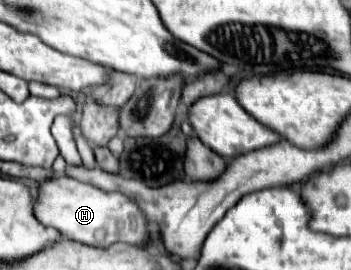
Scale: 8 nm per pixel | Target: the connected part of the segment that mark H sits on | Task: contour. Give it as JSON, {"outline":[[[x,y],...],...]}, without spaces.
{"outline":[[[52,175],[50,179],[42,181],[32,195],[36,195],[36,219],[58,229],[66,239],[92,247],[110,247],[116,241],[144,247],[148,241],[146,219],[142,211],[122,193],[106,193],[68,175]]]}

